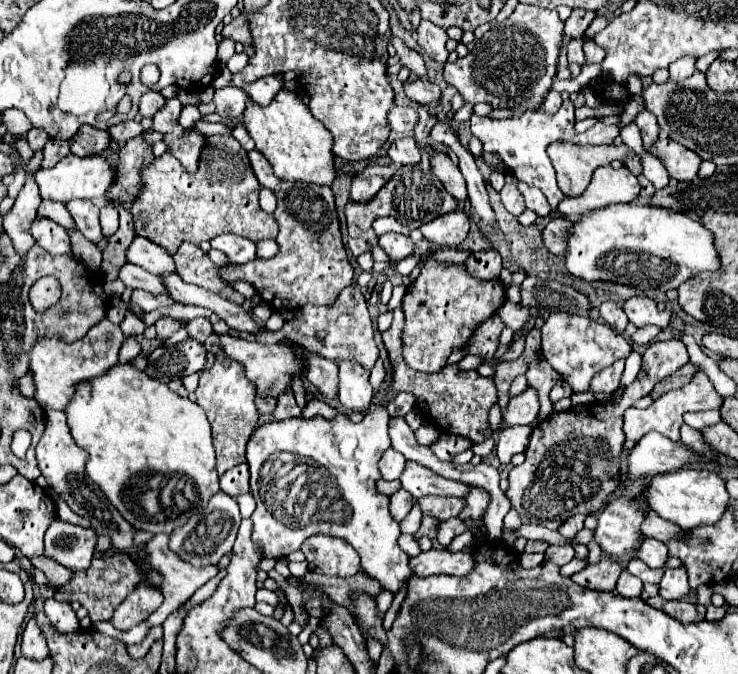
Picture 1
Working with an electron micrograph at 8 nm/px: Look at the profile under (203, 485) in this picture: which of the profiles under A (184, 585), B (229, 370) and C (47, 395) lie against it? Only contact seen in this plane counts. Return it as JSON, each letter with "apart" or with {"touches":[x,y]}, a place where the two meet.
{"A":{"touches":[162,533]},"B":{"touches":[210,434]},"C":{"touches":[86,381]}}

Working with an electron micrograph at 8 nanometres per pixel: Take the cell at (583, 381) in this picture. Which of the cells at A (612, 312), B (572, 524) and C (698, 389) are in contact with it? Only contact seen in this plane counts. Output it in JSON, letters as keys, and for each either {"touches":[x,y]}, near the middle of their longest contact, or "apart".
{"A":{"touches":[611,327]},"B":"apart","C":"apart"}

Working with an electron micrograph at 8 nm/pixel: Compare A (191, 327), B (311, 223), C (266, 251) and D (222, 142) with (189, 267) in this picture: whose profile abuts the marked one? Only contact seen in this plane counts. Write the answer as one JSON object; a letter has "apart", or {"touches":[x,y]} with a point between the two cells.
{"A":"apart","B":{"touches":[223,279]},"C":"apart","D":{"touches":[183,242]}}

